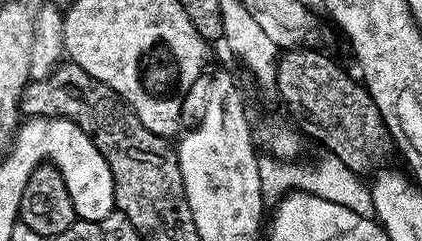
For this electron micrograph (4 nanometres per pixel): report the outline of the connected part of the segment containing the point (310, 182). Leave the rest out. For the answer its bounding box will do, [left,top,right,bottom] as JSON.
[258,154,375,219]

